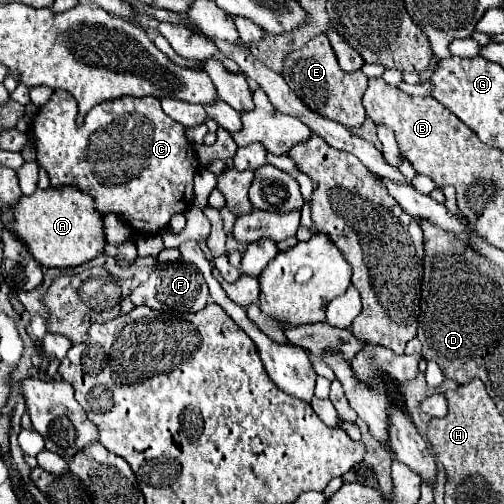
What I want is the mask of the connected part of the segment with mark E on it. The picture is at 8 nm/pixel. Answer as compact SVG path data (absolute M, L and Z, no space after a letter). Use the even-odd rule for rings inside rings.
M325 33L315 35L301 49L295 49L285 57L285 61L283 61L283 79L301 97L301 101L307 107L321 113L323 117L339 121L347 129L359 127L365 121L365 107L361 103L361 95L365 93L367 77L361 71L345 73L345 71L339 69L337 57L335 57L335 53L331 49L331 43L329 43Z

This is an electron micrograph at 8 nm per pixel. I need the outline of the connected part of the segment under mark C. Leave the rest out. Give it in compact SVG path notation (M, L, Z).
M55 91L51 95L51 99L39 107L35 119L31 121L31 137L35 137L35 151L37 151L37 163L41 169L47 171L49 175L49 181L53 187L63 187L63 185L73 185L77 187L79 191L91 195L95 199L95 207L99 213L117 213L117 215L123 215L125 221L137 229L137 233L143 233L143 235L157 235L163 231L163 227L169 225L169 219L175 215L175 213L183 213L195 199L193 195L193 175L197 171L197 155L195 151L191 151L191 145L185 137L185 127L177 121L173 121L163 109L161 109L161 103L157 97L121 97L121 99L113 99L109 103L99 103L97 107L93 107L85 117L83 117L83 123L79 125L77 123L77 115L79 115L79 109L77 109L77 101L73 99L73 95L69 95L67 91Z

